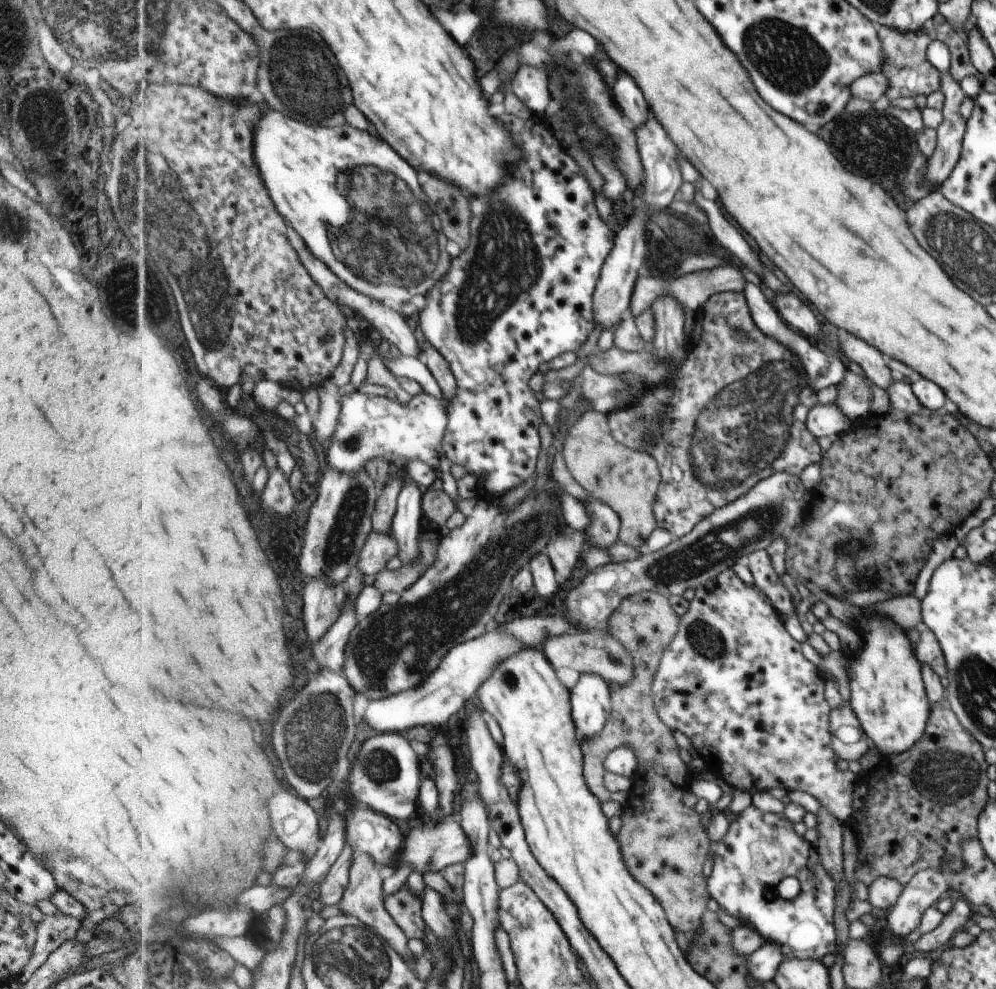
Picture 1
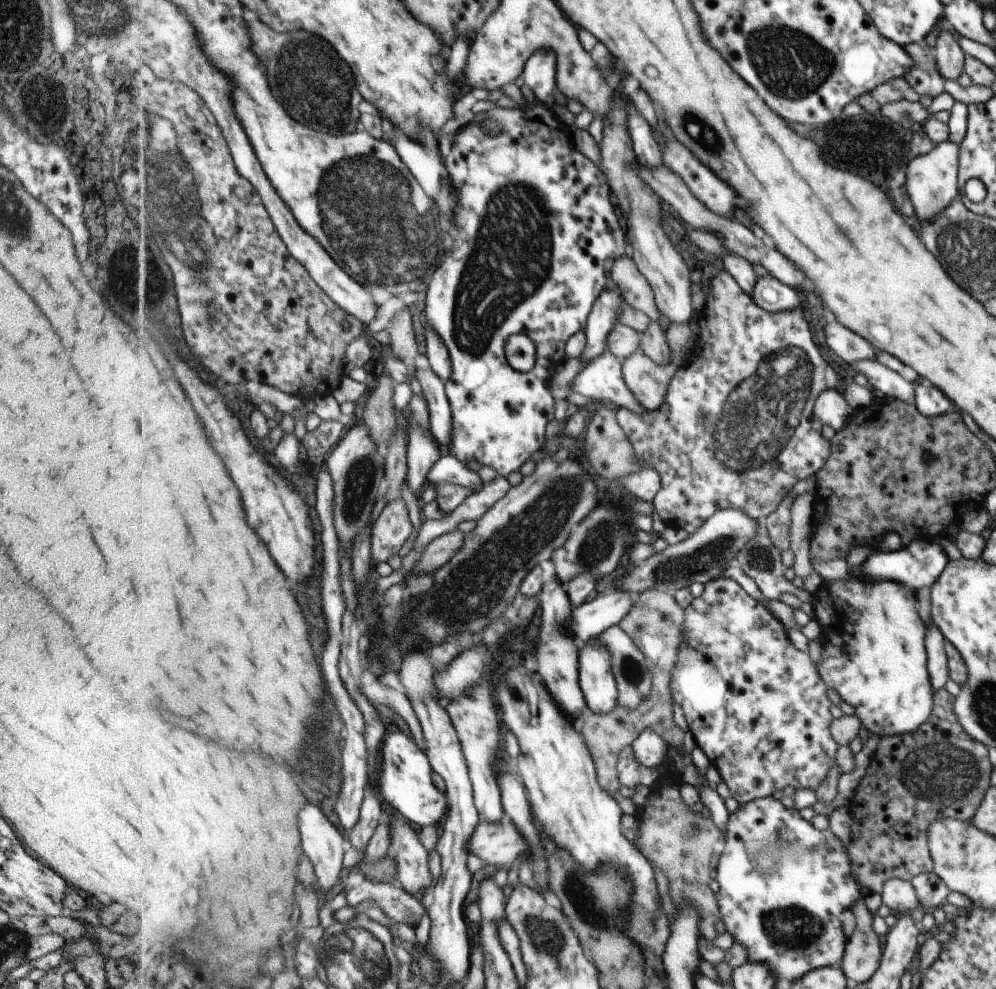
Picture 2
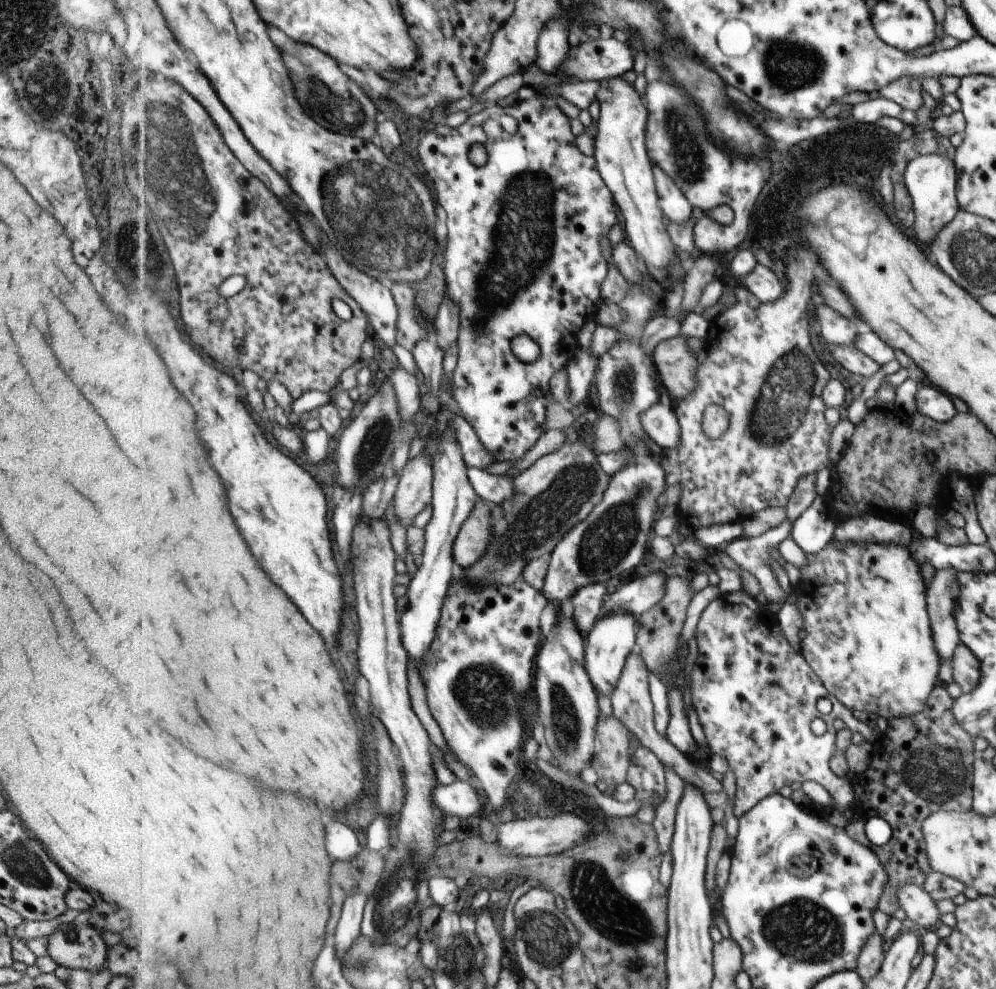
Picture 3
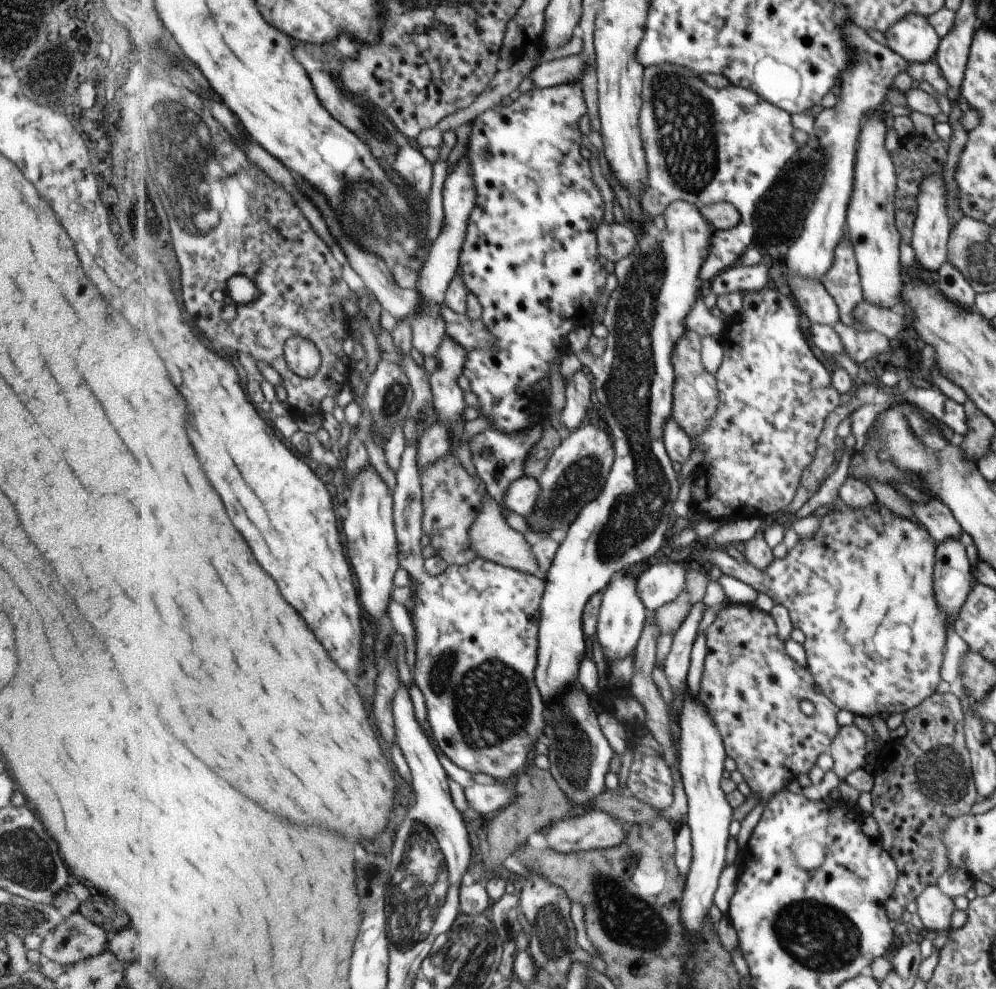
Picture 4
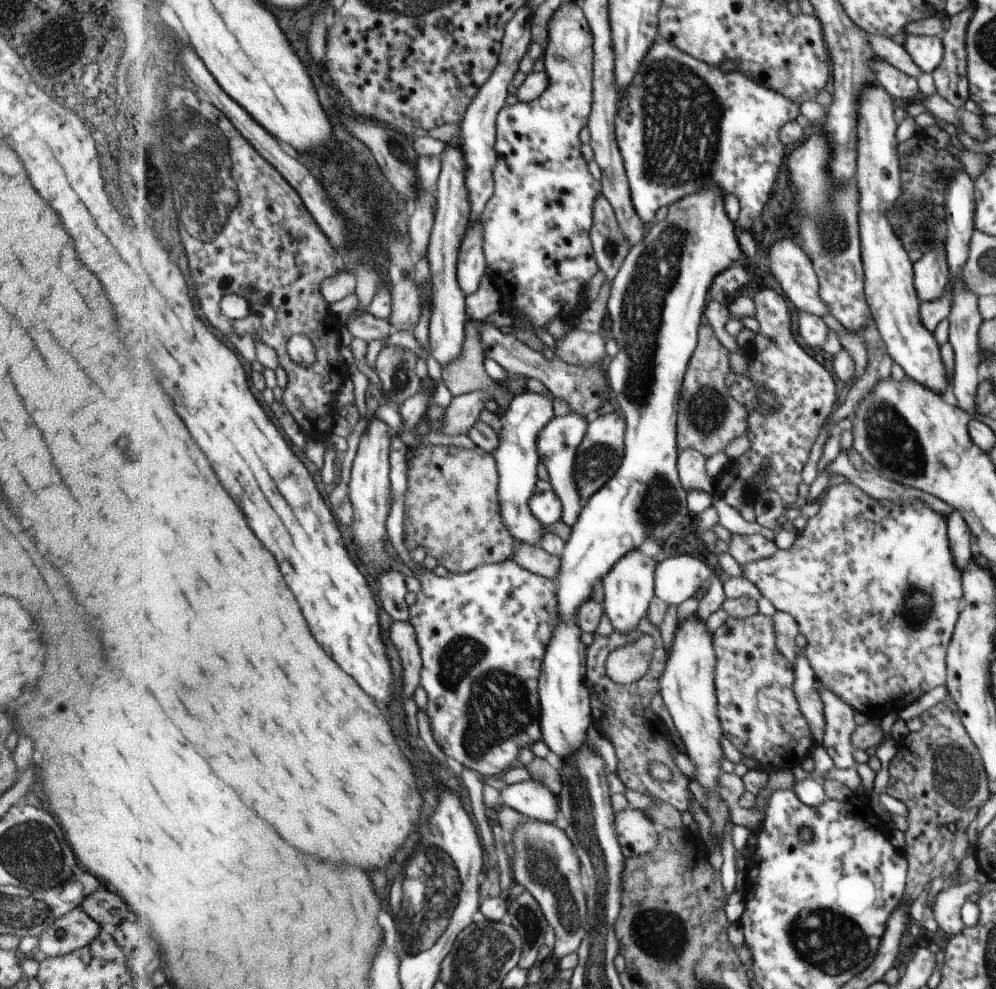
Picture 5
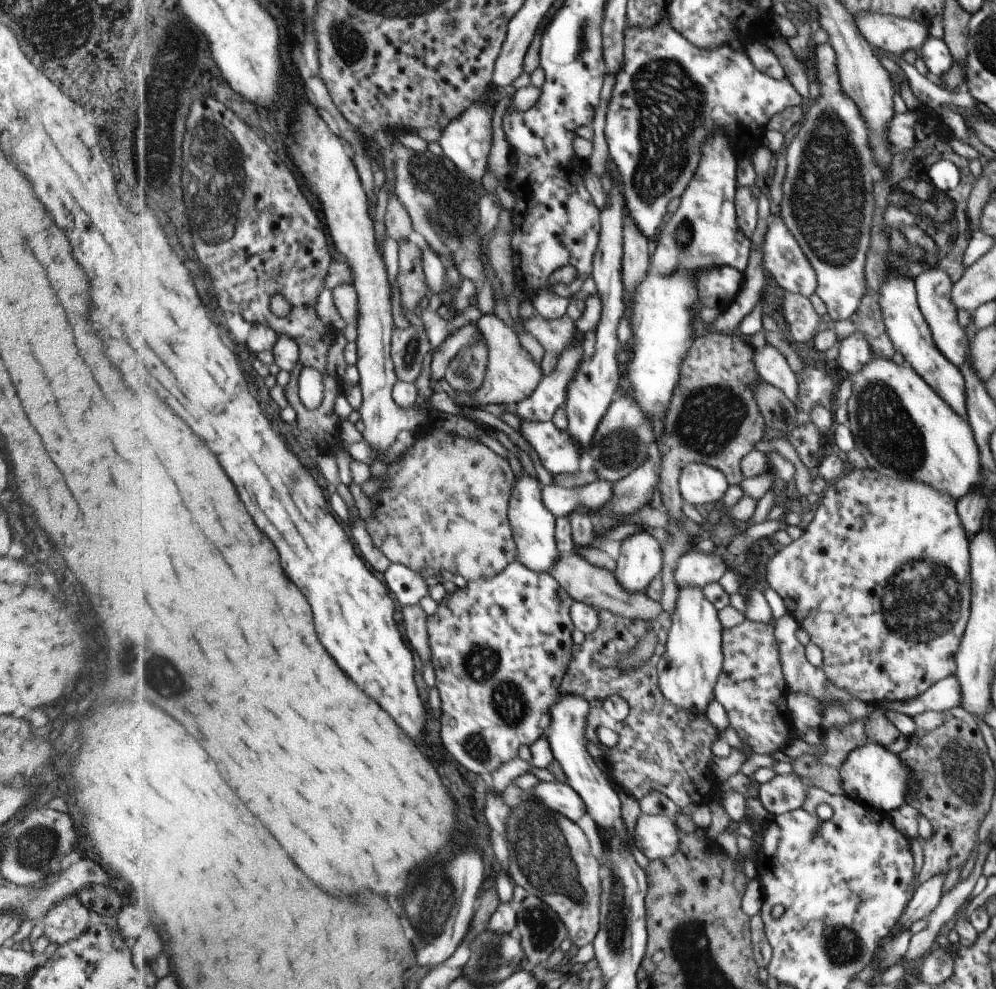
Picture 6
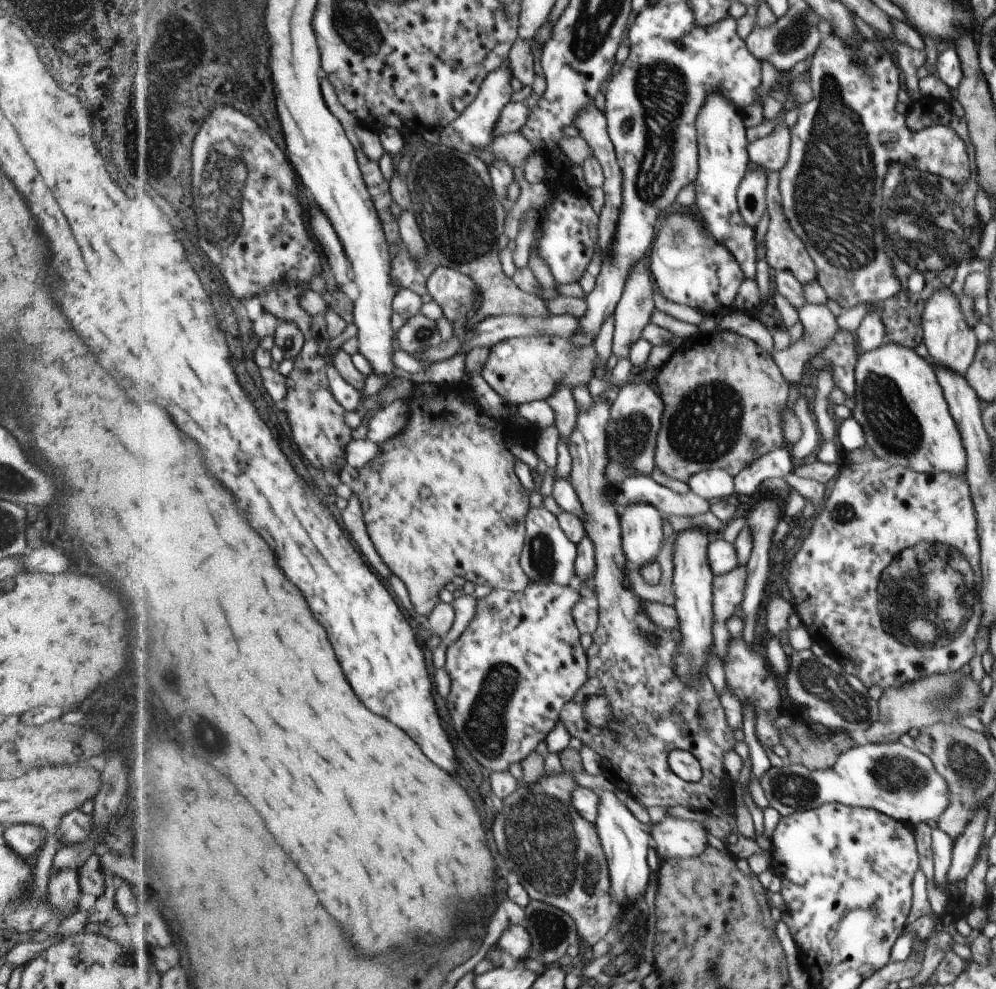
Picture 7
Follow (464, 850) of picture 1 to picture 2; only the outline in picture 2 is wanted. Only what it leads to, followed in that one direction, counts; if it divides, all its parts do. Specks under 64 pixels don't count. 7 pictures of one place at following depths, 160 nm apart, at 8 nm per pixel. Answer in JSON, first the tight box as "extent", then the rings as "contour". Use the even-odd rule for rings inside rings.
{"extent":[469,821,530,868],"contour":[[[507,821],[503,822],[480,822],[475,834],[472,836],[469,844],[470,854],[478,854],[483,860],[486,860],[490,867],[497,866],[498,868],[507,868],[508,865],[513,864],[517,858],[520,858],[526,853],[528,857],[530,844],[528,840],[520,833],[515,823]]]}

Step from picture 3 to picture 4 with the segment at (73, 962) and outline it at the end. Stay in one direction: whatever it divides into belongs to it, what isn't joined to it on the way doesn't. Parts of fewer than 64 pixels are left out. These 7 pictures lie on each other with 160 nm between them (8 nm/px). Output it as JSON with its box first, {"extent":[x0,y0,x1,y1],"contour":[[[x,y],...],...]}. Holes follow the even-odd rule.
{"extent":[39,913,108,965],"contour":[[[71,913],[42,938],[39,953],[59,965],[69,965],[101,954],[108,934],[81,913]]]}

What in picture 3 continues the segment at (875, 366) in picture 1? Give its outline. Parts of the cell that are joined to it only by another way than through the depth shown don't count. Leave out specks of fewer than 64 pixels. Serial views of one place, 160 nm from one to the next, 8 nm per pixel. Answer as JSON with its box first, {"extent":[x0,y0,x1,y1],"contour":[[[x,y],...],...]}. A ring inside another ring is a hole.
{"extent":[813,303,862,345],"contour":[[[827,303],[815,306],[813,316],[819,324],[819,334],[827,344],[852,345],[854,336],[862,329],[857,323],[837,314]]]}

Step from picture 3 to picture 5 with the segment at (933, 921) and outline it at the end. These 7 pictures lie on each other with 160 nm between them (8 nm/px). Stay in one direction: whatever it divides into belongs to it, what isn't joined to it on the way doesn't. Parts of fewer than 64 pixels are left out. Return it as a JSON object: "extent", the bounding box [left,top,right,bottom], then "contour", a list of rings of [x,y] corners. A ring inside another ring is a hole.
{"extent":[930,880,980,936],"contour":[[[969,880],[969,884],[943,885],[931,903],[930,916],[945,934],[950,936],[959,934],[965,928],[960,917],[960,908],[966,901],[967,896],[980,888],[979,883]]]}

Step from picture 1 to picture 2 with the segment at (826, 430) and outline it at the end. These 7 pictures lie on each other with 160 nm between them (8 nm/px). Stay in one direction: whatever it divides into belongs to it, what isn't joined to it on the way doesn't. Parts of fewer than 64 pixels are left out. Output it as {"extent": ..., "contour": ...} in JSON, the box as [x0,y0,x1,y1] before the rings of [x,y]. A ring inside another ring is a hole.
{"extent":[812,389,853,433],"contour":[[[835,389],[821,391],[814,400],[812,408],[815,419],[821,424],[828,424],[836,433],[845,428],[845,421],[853,411]]]}

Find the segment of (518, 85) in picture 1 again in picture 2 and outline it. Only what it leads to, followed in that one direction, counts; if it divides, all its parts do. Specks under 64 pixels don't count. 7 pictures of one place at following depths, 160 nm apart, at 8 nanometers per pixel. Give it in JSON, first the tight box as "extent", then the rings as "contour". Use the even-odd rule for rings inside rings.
{"extent":[522,48,558,106],"contour":[[[546,48],[547,51],[535,51],[529,56],[522,76],[525,84],[530,87],[535,94],[536,101],[552,106],[555,103],[553,92],[558,86],[557,62],[558,56],[553,49]]]}

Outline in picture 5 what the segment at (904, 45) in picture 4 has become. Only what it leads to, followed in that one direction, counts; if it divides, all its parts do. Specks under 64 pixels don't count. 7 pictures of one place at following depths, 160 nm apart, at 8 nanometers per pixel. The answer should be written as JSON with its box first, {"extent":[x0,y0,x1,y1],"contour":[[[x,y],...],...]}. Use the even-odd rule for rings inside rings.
{"extent":[902,35,943,72],"contour":[[[906,35],[902,47],[921,72],[935,70],[943,60],[943,43],[935,35]]]}

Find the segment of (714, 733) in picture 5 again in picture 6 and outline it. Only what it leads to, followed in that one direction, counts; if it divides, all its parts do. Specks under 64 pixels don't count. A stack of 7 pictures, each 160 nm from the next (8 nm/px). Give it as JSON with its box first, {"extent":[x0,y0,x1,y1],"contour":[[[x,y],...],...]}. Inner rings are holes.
{"extent":[659,587,724,713],"contour":[[[704,587],[680,588],[677,606],[672,612],[667,650],[659,669],[660,687],[673,704],[689,712],[705,713],[724,670],[724,628],[719,609],[705,596]]]}

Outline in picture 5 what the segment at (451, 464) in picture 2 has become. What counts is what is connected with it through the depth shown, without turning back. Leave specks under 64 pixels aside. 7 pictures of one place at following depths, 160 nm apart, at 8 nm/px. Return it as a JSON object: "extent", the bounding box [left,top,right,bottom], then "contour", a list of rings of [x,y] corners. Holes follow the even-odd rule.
{"extent":[530,481,561,527],"contour":[[[539,481],[535,494],[530,500],[533,514],[547,527],[557,524],[561,520],[561,499],[555,494],[551,481]]]}

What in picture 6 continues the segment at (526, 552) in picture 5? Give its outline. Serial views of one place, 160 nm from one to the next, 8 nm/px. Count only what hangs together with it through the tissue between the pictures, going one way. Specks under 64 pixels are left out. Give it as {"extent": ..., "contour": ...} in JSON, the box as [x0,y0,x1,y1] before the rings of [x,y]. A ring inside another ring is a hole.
{"extent":[551,552,663,621],"contour":[[[577,552],[570,556],[562,556],[556,566],[552,568],[551,574],[565,590],[568,590],[575,601],[584,602],[599,611],[608,610],[618,615],[642,621],[655,620],[663,612],[661,602],[653,600],[647,593],[632,593],[625,590],[625,587],[621,586],[617,580],[615,572],[589,564]]]}

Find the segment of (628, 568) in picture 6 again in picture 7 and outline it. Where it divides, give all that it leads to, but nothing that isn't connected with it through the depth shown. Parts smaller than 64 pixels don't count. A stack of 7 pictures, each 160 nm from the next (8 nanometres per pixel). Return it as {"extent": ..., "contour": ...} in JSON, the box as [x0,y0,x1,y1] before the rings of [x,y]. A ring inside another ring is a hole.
{"extent":[620,502,665,568],"contour":[[[634,502],[623,507],[620,517],[628,561],[638,568],[657,560],[663,542],[665,515],[653,504]]]}

